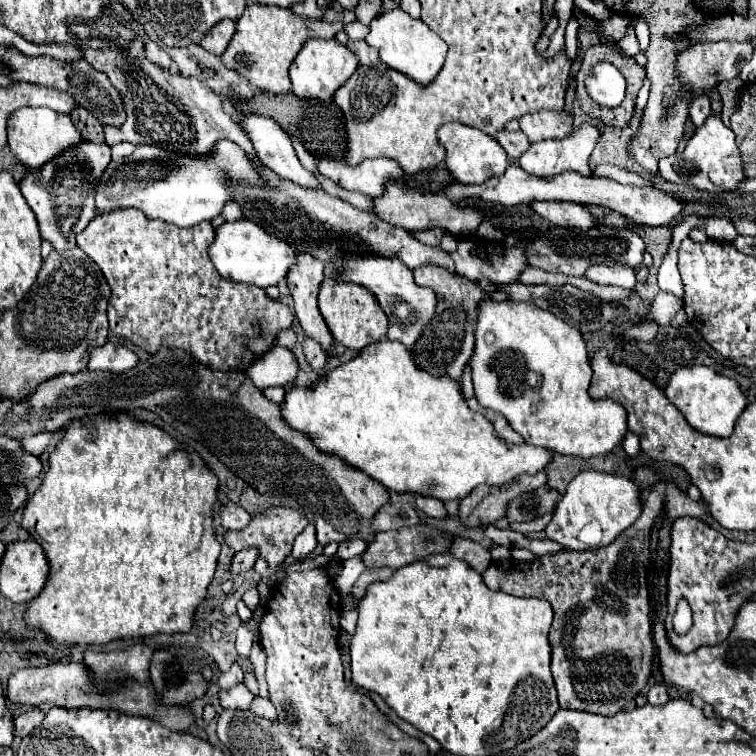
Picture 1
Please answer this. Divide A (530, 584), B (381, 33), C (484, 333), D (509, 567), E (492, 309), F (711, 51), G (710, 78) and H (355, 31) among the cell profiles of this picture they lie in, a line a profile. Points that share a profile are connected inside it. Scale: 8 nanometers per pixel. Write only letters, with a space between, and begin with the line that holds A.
A D
B
C E
F G
H

